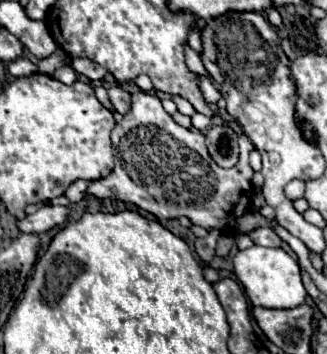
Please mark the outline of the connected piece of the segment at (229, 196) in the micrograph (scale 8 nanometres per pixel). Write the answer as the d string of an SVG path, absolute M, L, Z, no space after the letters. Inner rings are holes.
M138 90L130 98L130 112L124 114L122 122L118 122L112 130L114 170L106 178L90 182L86 192L96 198L136 202L136 206L140 206L140 198L148 198L152 208L144 210L154 214L158 220L186 216L192 224L198 224L206 230L212 226L220 232L234 230L238 220L250 208L254 174L248 164L248 154L254 150L250 138L246 134L239 136L238 145L242 152L238 164L230 170L224 170L208 156L204 134L176 124L162 108L158 96Z

